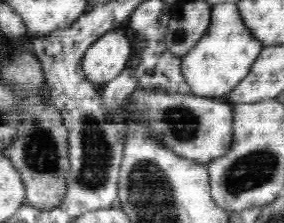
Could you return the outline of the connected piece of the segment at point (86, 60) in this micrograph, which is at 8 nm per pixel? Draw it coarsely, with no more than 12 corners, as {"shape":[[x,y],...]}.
{"shape":[[105,33],[83,55],[87,80],[103,88],[126,68],[134,40]]}

